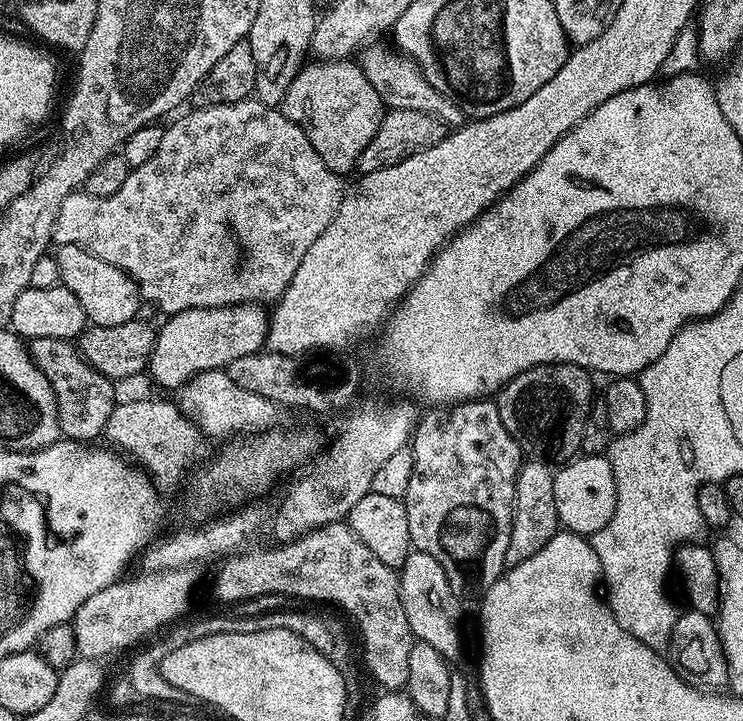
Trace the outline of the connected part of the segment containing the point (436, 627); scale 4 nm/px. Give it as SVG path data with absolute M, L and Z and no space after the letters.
M413 550L398 575L402 610L406 610L406 622L410 622L413 637L419 643L434 646L445 660L455 662L464 652L464 636L460 633L460 604L446 570L442 570L440 563L430 558L430 554Z

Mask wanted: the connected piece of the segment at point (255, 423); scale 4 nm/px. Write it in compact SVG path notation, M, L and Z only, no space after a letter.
M210 370L190 378L175 393L174 400L189 418L196 421L200 431L208 438L232 438L237 434L251 433L253 430L272 430L277 427L276 403L262 398L262 394L250 394L250 390L242 390L242 386L237 386L226 370Z

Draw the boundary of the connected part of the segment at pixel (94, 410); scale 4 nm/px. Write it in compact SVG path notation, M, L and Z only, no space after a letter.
M38 338L28 344L28 353L32 355L32 361L38 366L38 370L42 370L42 374L46 374L46 382L50 382L50 390L54 390L54 398L58 402L58 426L60 427L60 434L66 440L78 440L81 442L95 441L95 436L99 437L103 433L106 422L110 422L110 414L116 409L118 397L116 397L117 385L113 381L108 380L98 370L94 370L94 366L90 366L80 355L80 349L73 341L63 340L62 338Z

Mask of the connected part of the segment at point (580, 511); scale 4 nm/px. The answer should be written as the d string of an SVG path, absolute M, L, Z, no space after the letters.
M580 454L555 469L554 506L561 525L578 536L591 538L610 522L616 505L614 470L607 455Z

